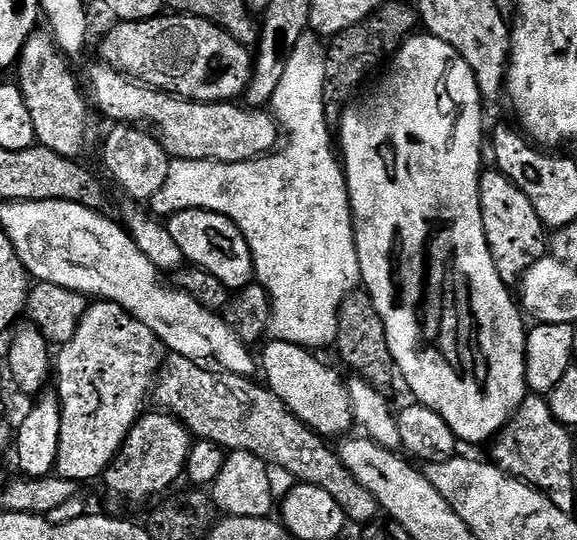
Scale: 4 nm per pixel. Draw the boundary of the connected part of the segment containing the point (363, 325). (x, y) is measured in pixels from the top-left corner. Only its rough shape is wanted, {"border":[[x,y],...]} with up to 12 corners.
{"border":[[366,290],[346,295],[333,345],[380,393],[395,378],[384,322]]}

